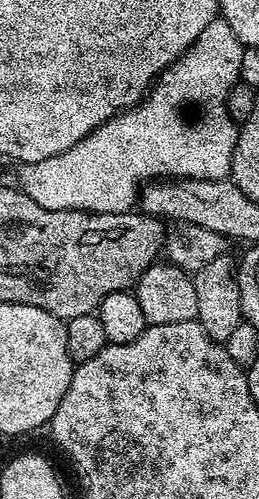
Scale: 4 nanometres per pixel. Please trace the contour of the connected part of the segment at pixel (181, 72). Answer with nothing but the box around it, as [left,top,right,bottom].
[17,18,243,212]

